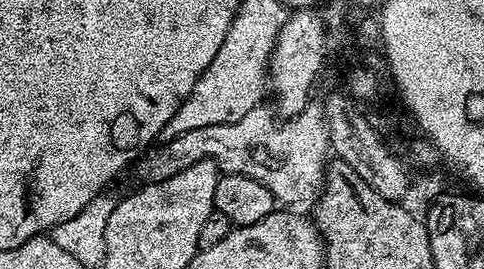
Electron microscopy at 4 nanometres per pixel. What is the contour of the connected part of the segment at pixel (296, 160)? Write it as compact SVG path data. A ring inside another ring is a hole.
M259 105L244 113L240 121L188 129L180 133L180 137L165 140L161 144L162 151L151 149L145 152L133 164L132 172L139 184L159 183L168 177L176 177L176 173L184 173L184 169L196 165L196 161L210 159L218 165L222 175L243 175L252 177L252 181L260 181L279 204L309 204L317 200L322 184L326 182L326 169L332 155L323 108L314 106L307 105L299 115L282 118L273 110L270 112L266 105Z

